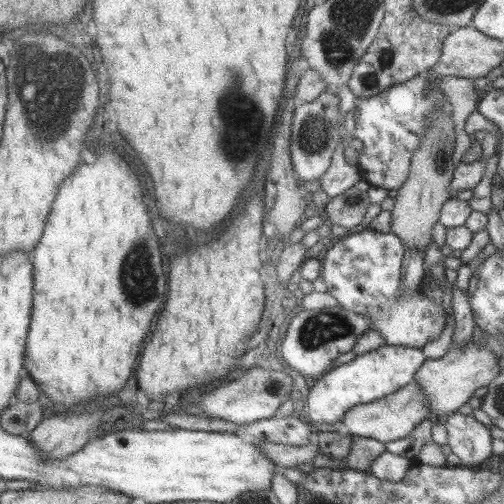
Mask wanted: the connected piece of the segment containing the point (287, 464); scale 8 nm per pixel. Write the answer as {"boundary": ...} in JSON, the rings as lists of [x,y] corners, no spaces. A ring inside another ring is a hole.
{"boundary":[[[259,441],[255,443],[255,446],[259,447],[278,469],[296,468],[299,464],[310,464],[319,450],[315,441],[307,446],[287,446]]]}

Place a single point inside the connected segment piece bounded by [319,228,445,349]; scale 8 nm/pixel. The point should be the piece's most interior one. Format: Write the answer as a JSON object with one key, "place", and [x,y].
{"place":[361,270]}

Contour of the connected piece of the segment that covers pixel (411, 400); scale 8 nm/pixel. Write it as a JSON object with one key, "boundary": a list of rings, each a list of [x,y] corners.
{"boundary":[[[412,381],[400,390],[395,390],[393,394],[387,394],[384,398],[353,406],[339,422],[352,436],[373,438],[375,441],[385,444],[391,440],[408,436],[415,426],[428,416],[430,416],[430,412],[427,408],[427,400],[425,400],[421,388]]]}

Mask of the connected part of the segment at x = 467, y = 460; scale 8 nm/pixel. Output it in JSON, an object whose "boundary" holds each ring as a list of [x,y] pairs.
{"boundary":[[[450,414],[443,423],[447,430],[447,445],[461,465],[475,466],[491,455],[490,432],[473,415]]]}

